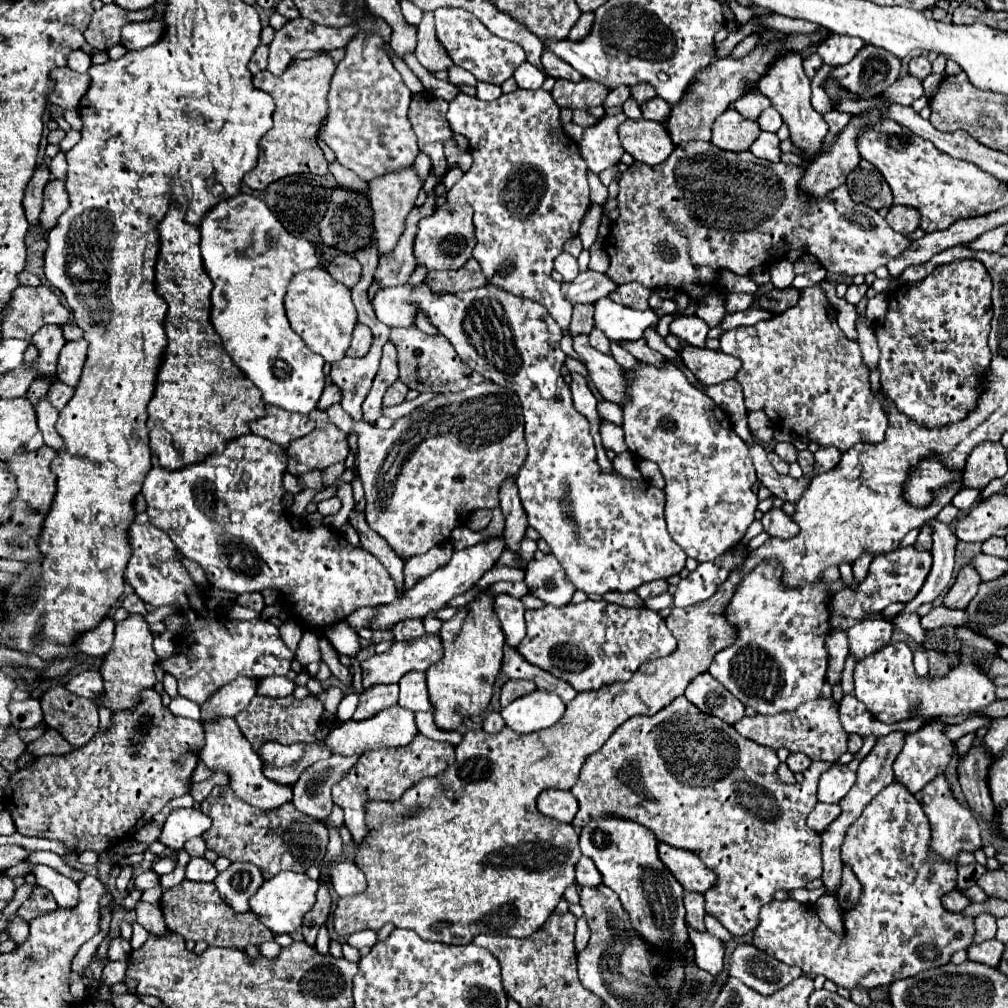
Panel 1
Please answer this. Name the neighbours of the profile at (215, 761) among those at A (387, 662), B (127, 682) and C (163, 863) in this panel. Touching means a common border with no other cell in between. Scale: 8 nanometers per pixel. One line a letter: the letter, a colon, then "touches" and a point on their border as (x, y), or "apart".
A: apart
B: apart
C: apart

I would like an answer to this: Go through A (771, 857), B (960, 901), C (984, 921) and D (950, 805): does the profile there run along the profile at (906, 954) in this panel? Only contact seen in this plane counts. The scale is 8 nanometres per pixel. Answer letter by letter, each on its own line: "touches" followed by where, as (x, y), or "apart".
A: touches (758, 914)
B: touches (943, 905)
C: touches (974, 929)
D: touches (931, 831)

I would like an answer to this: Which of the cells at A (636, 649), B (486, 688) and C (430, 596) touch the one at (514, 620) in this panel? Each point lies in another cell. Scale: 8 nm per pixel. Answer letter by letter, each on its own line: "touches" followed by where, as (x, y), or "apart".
A: touches (526, 628)
B: touches (498, 619)
C: apart

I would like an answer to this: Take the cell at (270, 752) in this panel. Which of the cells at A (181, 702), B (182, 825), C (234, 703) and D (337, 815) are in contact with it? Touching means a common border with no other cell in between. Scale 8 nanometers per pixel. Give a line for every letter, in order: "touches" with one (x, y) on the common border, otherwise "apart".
A: apart
B: apart
C: apart
D: apart

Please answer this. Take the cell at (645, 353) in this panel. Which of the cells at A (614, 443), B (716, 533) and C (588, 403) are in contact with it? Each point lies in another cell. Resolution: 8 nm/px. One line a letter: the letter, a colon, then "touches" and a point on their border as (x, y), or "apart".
A: apart
B: touches (651, 363)
C: apart

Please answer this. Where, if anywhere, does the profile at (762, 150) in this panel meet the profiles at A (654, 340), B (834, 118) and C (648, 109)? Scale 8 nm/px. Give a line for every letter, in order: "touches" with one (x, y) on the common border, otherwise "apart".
A: apart
B: apart
C: apart

